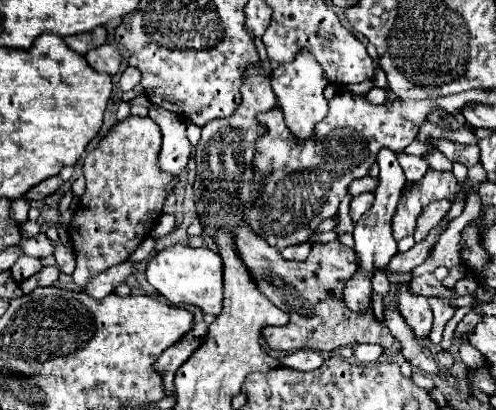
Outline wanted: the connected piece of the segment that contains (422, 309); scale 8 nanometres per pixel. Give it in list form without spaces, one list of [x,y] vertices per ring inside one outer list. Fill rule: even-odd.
[[[398,285],[400,295],[400,315],[406,319],[408,327],[418,339],[426,339],[432,329],[432,309],[426,297],[416,297],[410,293],[408,285]]]

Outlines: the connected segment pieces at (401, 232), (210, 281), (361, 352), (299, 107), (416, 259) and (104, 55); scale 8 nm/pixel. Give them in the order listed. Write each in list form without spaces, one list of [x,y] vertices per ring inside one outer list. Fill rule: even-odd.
[[[428,169],[426,175],[422,177],[422,181],[416,181],[408,187],[408,191],[402,195],[402,199],[396,207],[396,213],[392,217],[394,239],[400,241],[404,235],[414,235],[418,215],[432,201],[446,199],[446,201],[454,203],[458,193],[464,193],[464,201],[466,201],[470,191],[472,191],[472,185],[468,183],[468,179],[464,183],[460,183],[450,171]]]
[[[164,247],[148,261],[146,281],[174,305],[196,305],[208,315],[220,315],[222,311],[222,259],[208,247]]]
[[[356,345],[354,347],[354,359],[358,363],[376,363],[382,353],[384,349],[380,345]]]
[[[298,51],[290,63],[282,63],[272,71],[272,89],[278,97],[280,107],[284,109],[286,125],[298,141],[310,139],[314,133],[314,125],[322,121],[328,113],[328,101],[324,99],[324,87],[328,79],[320,67],[320,63],[308,51]]]
[[[440,227],[432,229],[430,235],[428,235],[424,241],[416,243],[410,251],[394,255],[394,257],[390,259],[386,271],[392,273],[392,275],[404,275],[404,273],[410,273],[414,267],[418,267],[422,261],[426,261],[428,253],[430,253],[430,247],[438,241],[438,237],[440,237]]]
[[[116,45],[96,47],[96,49],[88,51],[84,57],[92,69],[96,69],[100,73],[108,73],[108,75],[116,75],[116,71],[120,69],[120,63],[122,63],[122,53]]]

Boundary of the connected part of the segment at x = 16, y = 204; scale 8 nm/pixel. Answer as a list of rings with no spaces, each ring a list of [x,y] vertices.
[[[22,197],[22,199],[14,199],[12,201],[12,211],[10,211],[10,215],[12,215],[12,219],[16,221],[16,223],[26,223],[28,221],[28,209],[30,209],[30,203]]]

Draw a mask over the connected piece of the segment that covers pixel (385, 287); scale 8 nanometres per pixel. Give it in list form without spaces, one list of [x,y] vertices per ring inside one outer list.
[[[378,271],[378,275],[374,275],[374,291],[376,291],[378,295],[382,295],[382,297],[388,295],[388,291],[390,291],[390,281],[388,281],[388,277],[386,277],[384,271]]]

